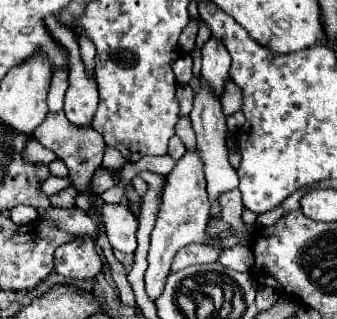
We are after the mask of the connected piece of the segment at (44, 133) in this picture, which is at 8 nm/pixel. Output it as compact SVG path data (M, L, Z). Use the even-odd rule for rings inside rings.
M48 113L46 115L46 121L34 131L34 137L50 151L54 151L68 167L68 177L72 181L72 187L82 193L82 195L90 195L92 197L92 203L90 203L90 209L88 209L88 215L90 219L96 223L98 227L98 245L102 247L106 259L110 259L112 255L112 247L106 239L106 233L104 233L104 227L102 227L102 219L98 219L98 207L102 207L102 197L98 197L94 191L90 191L90 181L92 181L92 175L98 167L102 167L102 153L104 153L104 139L98 131L94 131L92 127L76 127L72 123L68 123L66 115L64 113Z

